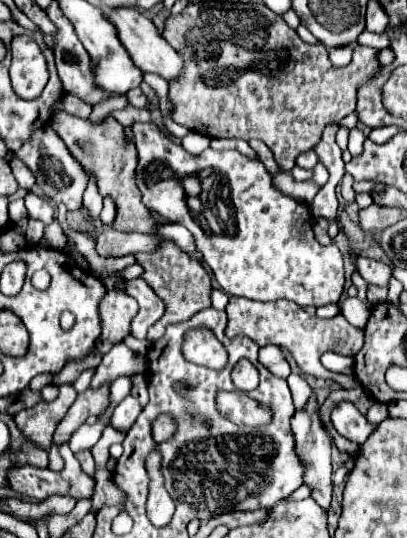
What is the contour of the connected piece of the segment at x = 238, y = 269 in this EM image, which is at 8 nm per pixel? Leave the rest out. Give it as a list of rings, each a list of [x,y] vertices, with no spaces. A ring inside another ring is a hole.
[[[150,122],[132,124],[132,130],[134,144],[138,148],[136,184],[142,190],[142,202],[164,218],[180,218],[180,224],[186,226],[196,238],[198,250],[202,252],[216,282],[222,286],[226,294],[258,302],[283,298],[299,306],[316,308],[330,302],[338,302],[344,290],[344,266],[340,250],[336,248],[336,244],[322,246],[314,238],[310,208],[274,188],[272,176],[266,172],[258,158],[252,160],[240,154],[238,150],[212,150],[212,148],[204,150],[200,156],[192,156],[180,144],[168,140],[168,136]],[[190,176],[196,176],[202,186],[202,192],[196,198],[190,198],[184,190],[184,182]]]

